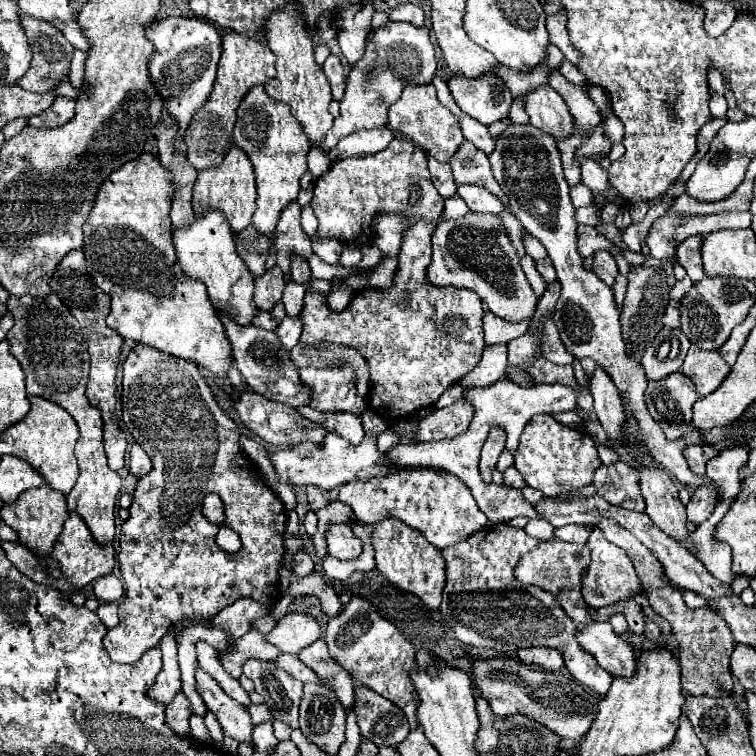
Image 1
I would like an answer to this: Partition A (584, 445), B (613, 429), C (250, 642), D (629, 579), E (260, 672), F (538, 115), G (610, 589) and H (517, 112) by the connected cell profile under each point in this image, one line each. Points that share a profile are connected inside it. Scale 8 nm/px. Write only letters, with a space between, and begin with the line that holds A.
A
B
C
D G
E
F
H

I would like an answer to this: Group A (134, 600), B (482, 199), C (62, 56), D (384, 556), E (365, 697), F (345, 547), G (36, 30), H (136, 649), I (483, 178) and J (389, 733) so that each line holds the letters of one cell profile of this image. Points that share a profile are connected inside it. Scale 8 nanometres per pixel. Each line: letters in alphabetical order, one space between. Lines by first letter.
A H
B
C G
D
E J
F
I

